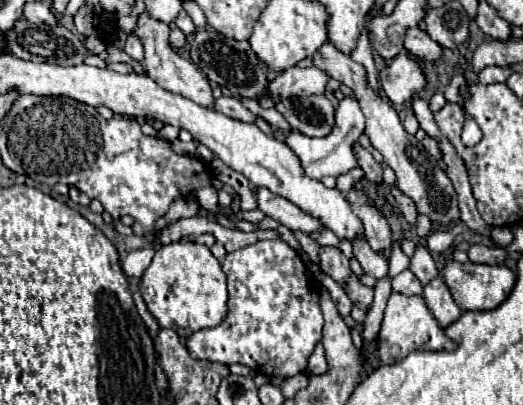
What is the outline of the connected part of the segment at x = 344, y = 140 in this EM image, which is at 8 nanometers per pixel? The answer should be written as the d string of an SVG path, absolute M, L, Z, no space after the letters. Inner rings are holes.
M345 96L339 106L337 106L337 112L335 112L335 128L329 136L325 138L309 138L309 136L303 136L299 132L291 132L285 142L287 146L299 156L307 176L311 178L323 178L323 176L339 176L339 174L345 174L353 168L357 168L357 160L351 152L351 144L363 134L363 128L365 128L365 116L361 114L361 108L359 108L359 102L351 96Z

